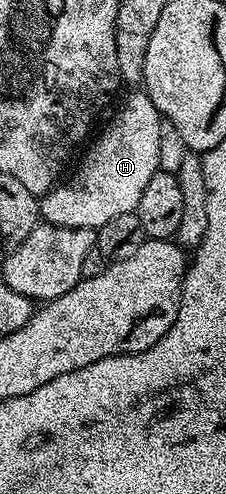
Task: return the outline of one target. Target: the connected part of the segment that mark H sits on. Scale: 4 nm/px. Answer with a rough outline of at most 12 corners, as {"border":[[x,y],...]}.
{"border":[[124,99],[80,168],[40,199],[55,227],[133,213],[160,170],[162,116]]}

